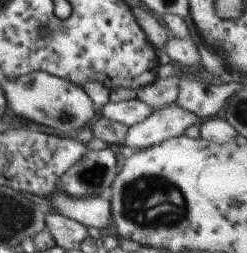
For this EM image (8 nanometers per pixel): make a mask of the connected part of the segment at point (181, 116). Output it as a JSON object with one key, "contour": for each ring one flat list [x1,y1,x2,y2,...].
{"contour":[[176,102,152,111,142,122,127,128,123,142,114,150,118,155,140,151,163,140,182,135,189,126,200,124,197,116]]}

